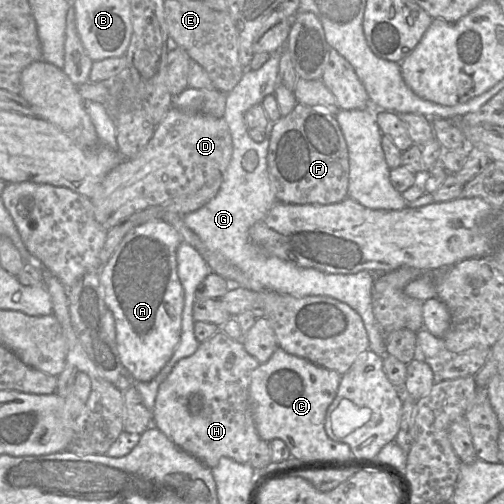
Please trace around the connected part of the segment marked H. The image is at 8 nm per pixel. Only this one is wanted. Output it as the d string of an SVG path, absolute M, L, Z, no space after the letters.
M222 330L200 343L197 351L181 359L160 384L152 410L153 425L164 433L178 448L194 456L210 469L220 459L228 457L247 464L260 442L249 395L250 376L260 363L244 348L241 340L230 338Z

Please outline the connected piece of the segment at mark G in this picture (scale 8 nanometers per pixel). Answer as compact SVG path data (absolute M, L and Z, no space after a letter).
M272 54L261 68L246 69L239 83L227 93L224 119L232 137L232 158L219 191L204 206L183 216L184 223L209 249L221 254L265 289L293 297L328 296L349 305L363 321L369 350L384 357L385 334L372 307L372 292L376 280L374 273L363 270L355 274L329 274L314 268L300 267L269 255L249 237L250 228L266 216L278 199L267 164L269 138L267 136L261 142L251 139L245 113L254 105L261 104L266 96L274 94L272 90L277 87L276 67L276 54Z

